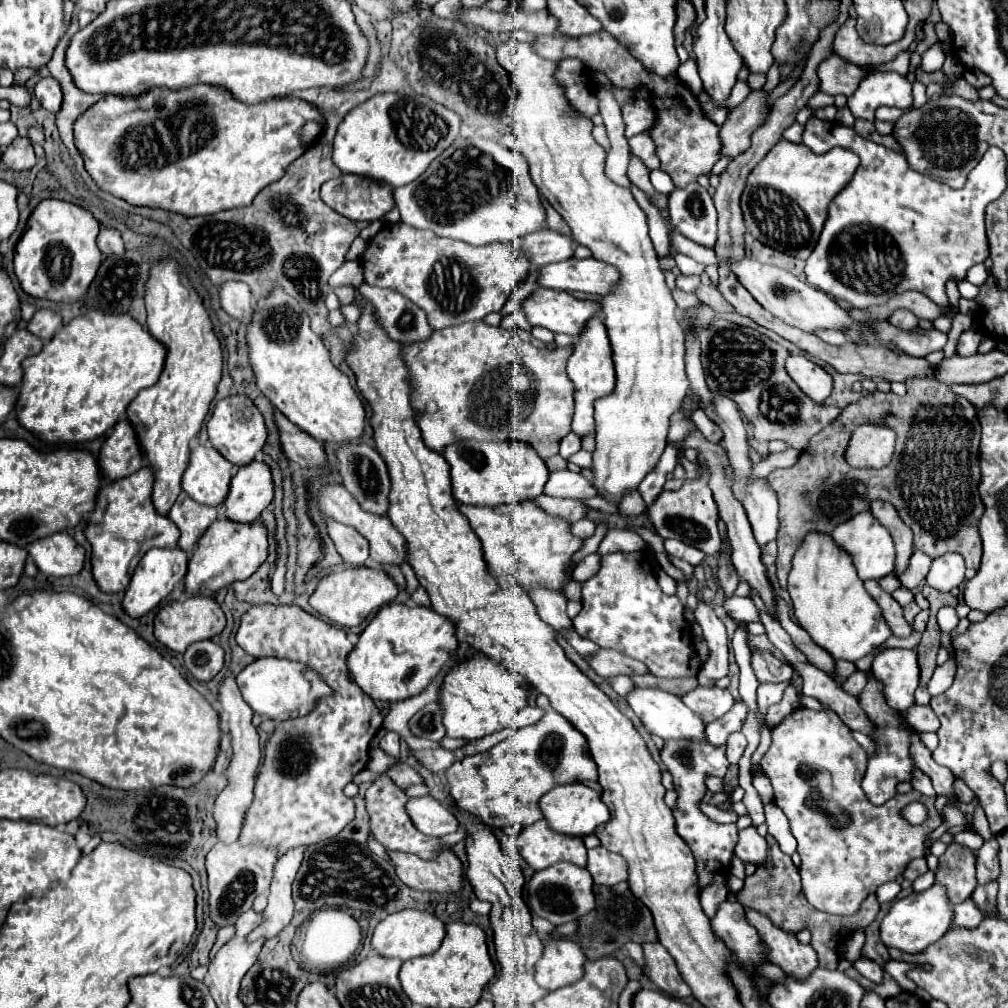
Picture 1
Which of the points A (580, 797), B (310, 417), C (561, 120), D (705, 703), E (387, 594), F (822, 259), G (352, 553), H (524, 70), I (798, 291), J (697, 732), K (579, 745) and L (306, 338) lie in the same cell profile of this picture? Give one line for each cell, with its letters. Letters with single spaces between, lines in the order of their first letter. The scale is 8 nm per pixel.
A
B L
C H
D
E
F
G
I
J
K

